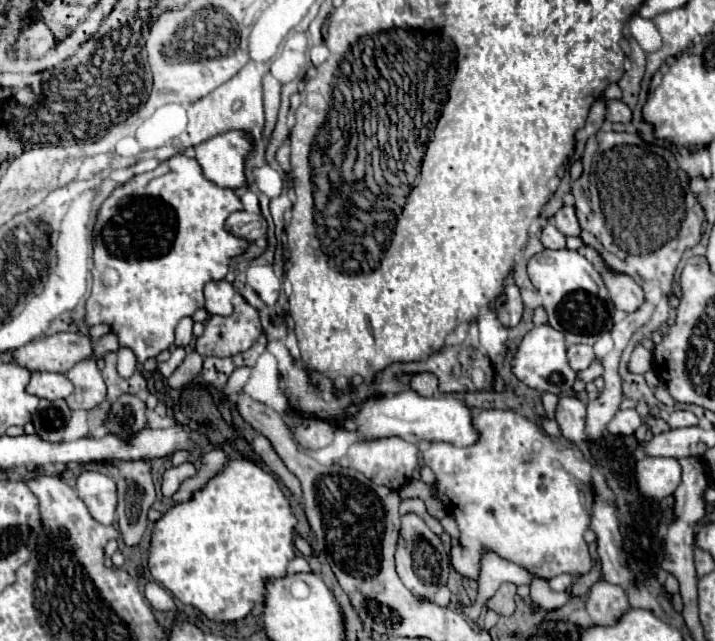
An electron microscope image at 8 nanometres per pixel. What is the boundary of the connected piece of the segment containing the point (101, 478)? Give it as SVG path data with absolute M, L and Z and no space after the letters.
M83 472L77 478L79 498L89 508L91 516L101 524L115 524L117 484L101 472Z

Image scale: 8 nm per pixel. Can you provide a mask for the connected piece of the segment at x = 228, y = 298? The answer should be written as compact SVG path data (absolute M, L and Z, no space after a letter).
M227 280L207 282L205 284L205 310L209 314L231 316L231 312L233 312L233 296L235 296L235 290Z

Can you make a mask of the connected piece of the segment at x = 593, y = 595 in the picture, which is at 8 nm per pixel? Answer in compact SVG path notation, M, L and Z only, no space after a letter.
M605 580L595 582L585 600L585 610L595 624L613 624L627 608L629 602L625 590Z

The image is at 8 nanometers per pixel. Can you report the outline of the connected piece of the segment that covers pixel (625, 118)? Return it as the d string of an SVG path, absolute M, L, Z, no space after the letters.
M611 100L607 106L607 120L609 122L621 122L621 124L629 124L631 122L631 108L627 104L623 104L621 100Z

